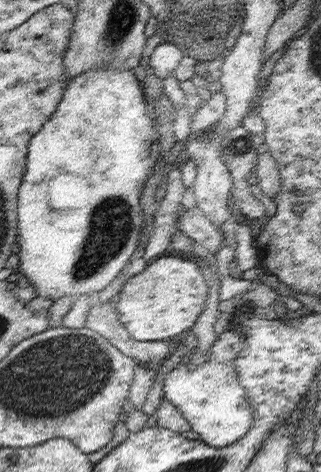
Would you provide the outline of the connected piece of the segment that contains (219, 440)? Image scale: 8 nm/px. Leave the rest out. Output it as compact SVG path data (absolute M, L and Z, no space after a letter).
M192 356L188 360L188 364L182 365L182 362L172 372L164 374L164 399L171 404L176 405L176 409L185 416L185 419L191 424L191 430L197 432L199 439L203 443L211 447L224 448L241 439L252 426L254 417L254 407L250 405L250 397L246 393L245 388L238 380L238 373L234 367L234 361L226 361L226 363L218 363L216 361L208 361L200 366L191 364Z

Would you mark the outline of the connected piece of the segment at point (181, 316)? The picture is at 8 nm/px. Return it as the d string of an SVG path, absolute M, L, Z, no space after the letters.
M158 258L148 268L134 278L130 278L122 292L116 307L120 322L136 341L170 340L194 327L209 291L196 262L183 258Z

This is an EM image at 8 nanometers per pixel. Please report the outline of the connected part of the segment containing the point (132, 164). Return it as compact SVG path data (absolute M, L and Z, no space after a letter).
M101 66L91 68L80 76L74 77L66 84L61 101L56 112L39 128L38 133L30 140L27 150L26 170L19 186L17 212L17 242L20 245L18 269L23 276L27 276L35 288L36 297L58 300L64 296L78 298L83 294L100 294L111 282L119 276L124 264L128 262L139 245L142 231L143 210L141 194L148 177L153 173L154 166L160 158L156 153L156 143L159 140L157 120L144 83L140 82L130 70Z

